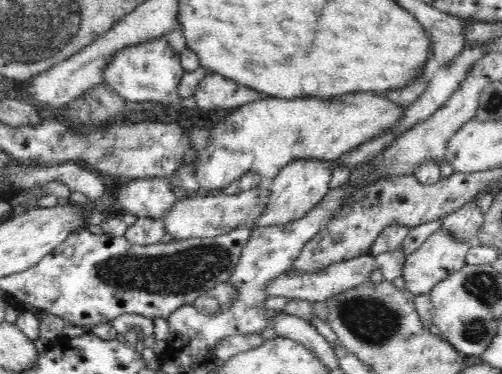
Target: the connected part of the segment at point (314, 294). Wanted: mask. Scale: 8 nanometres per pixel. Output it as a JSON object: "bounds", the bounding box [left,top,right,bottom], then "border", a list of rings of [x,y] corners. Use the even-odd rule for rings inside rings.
{"bounds":[268,254,381,303],"border":[[[366,254],[357,259],[333,265],[333,267],[325,273],[313,273],[312,276],[305,275],[305,277],[278,276],[269,284],[268,294],[271,297],[284,295],[285,297],[302,299],[310,302],[321,301],[321,303],[323,303],[323,301],[325,301],[326,303],[329,303],[329,301],[332,301],[332,299],[336,298],[338,295],[369,282],[371,275],[373,275],[373,271],[379,270],[381,270],[381,266],[379,266],[379,262],[377,262],[377,257],[372,254]]]}

